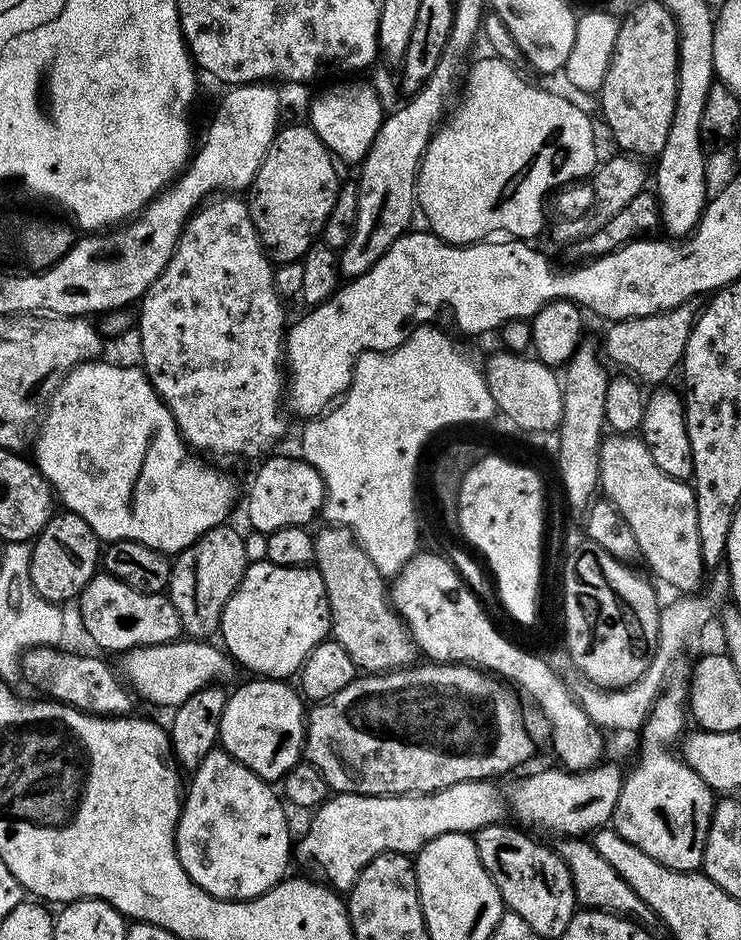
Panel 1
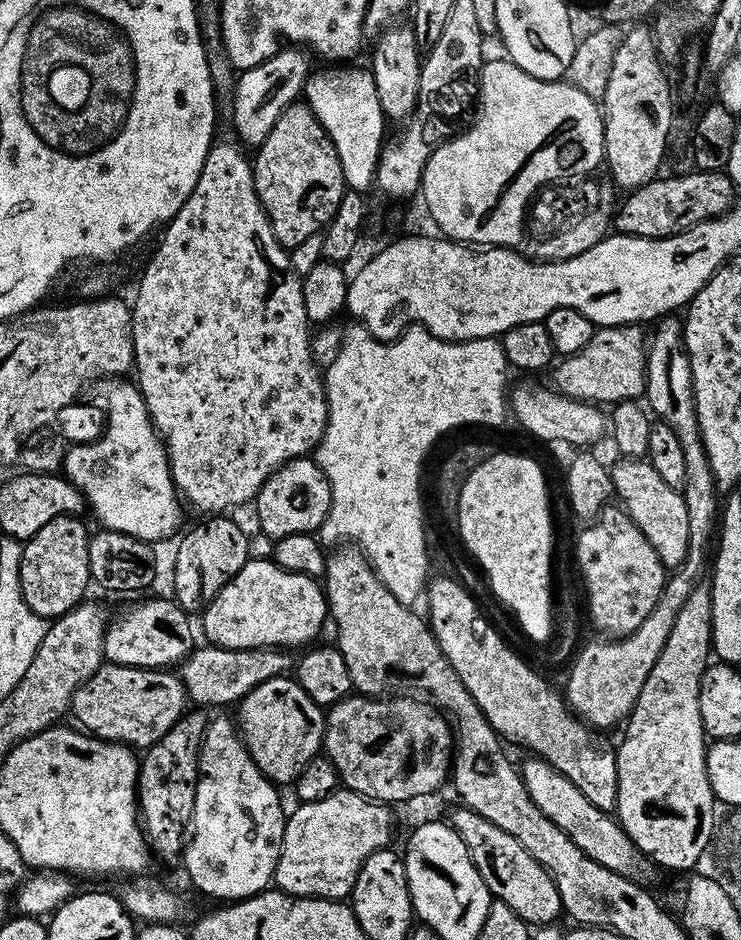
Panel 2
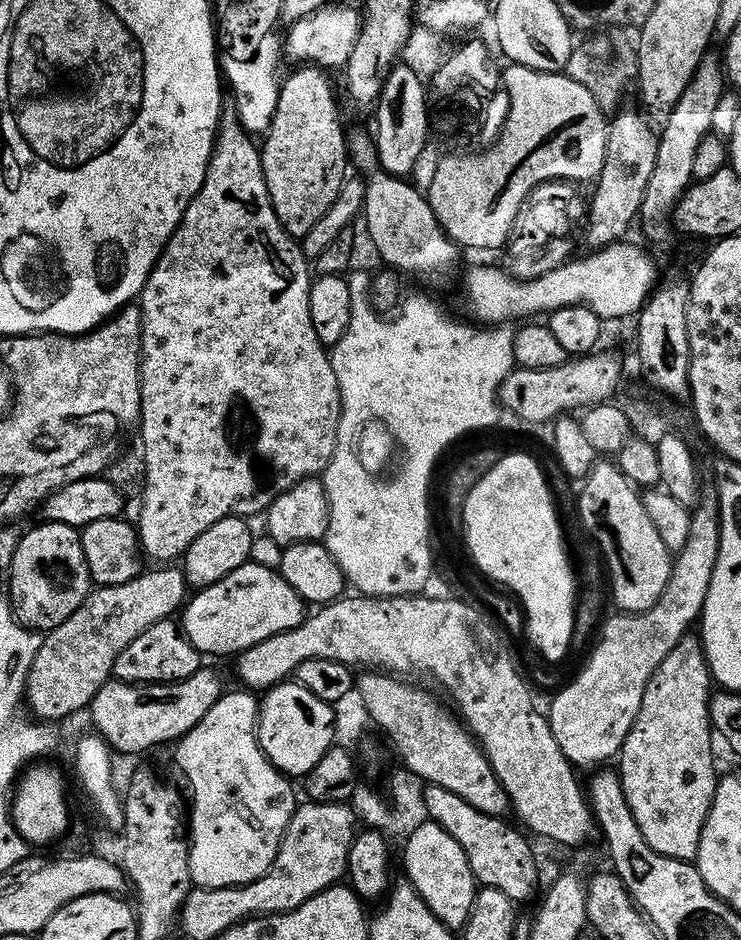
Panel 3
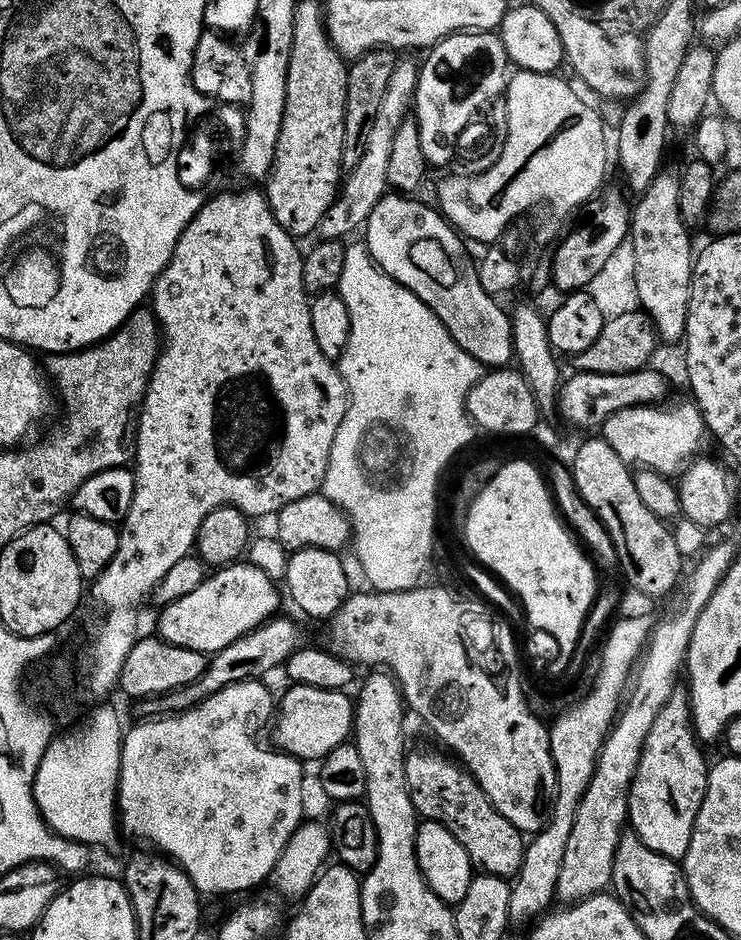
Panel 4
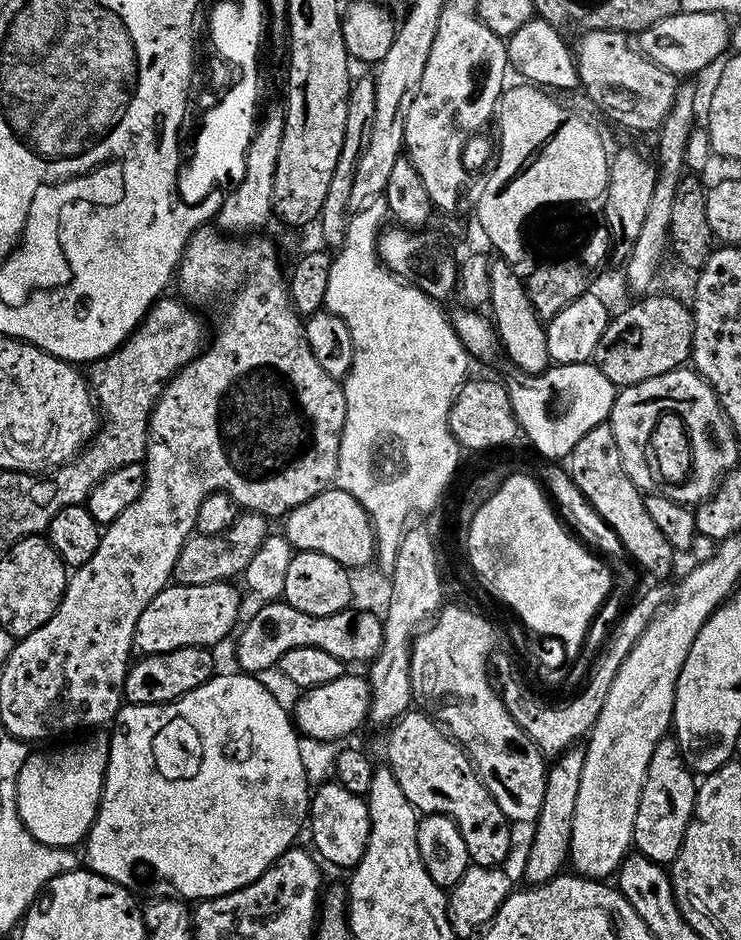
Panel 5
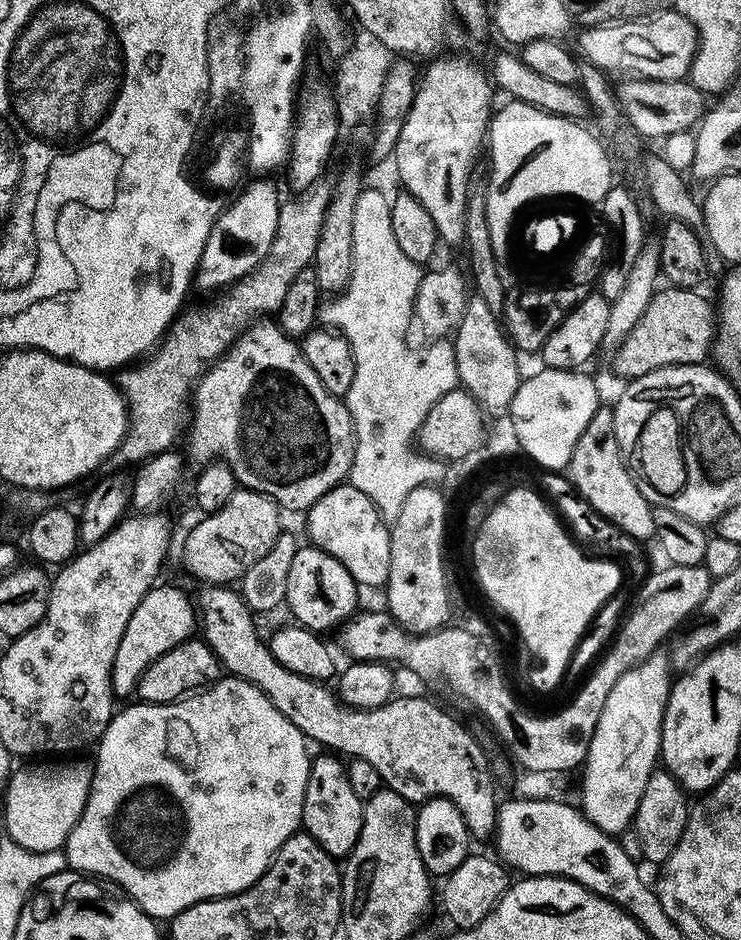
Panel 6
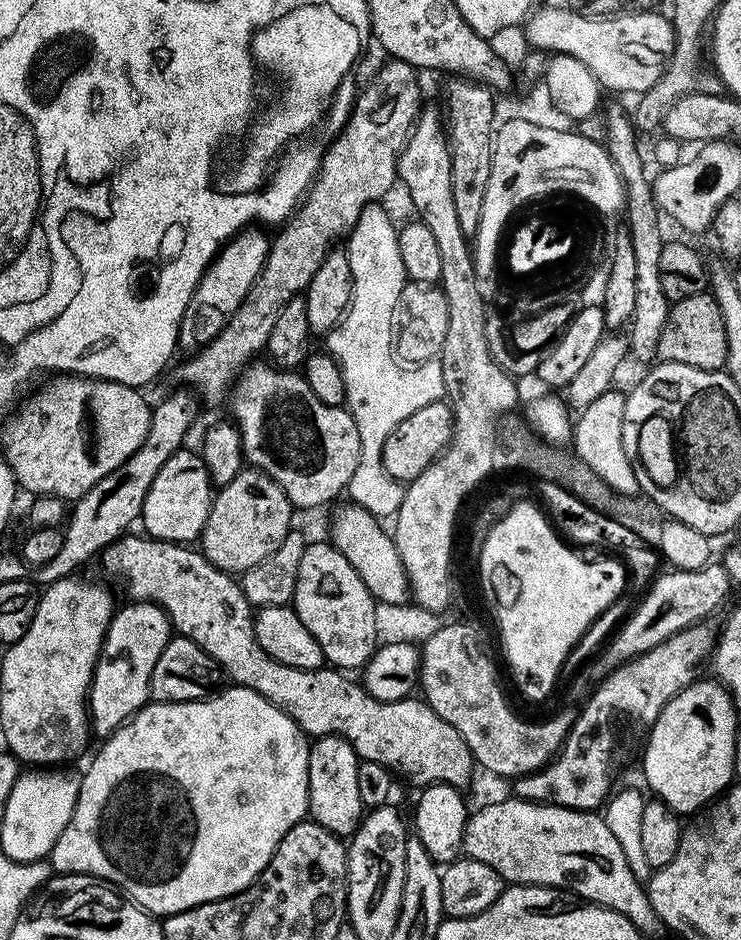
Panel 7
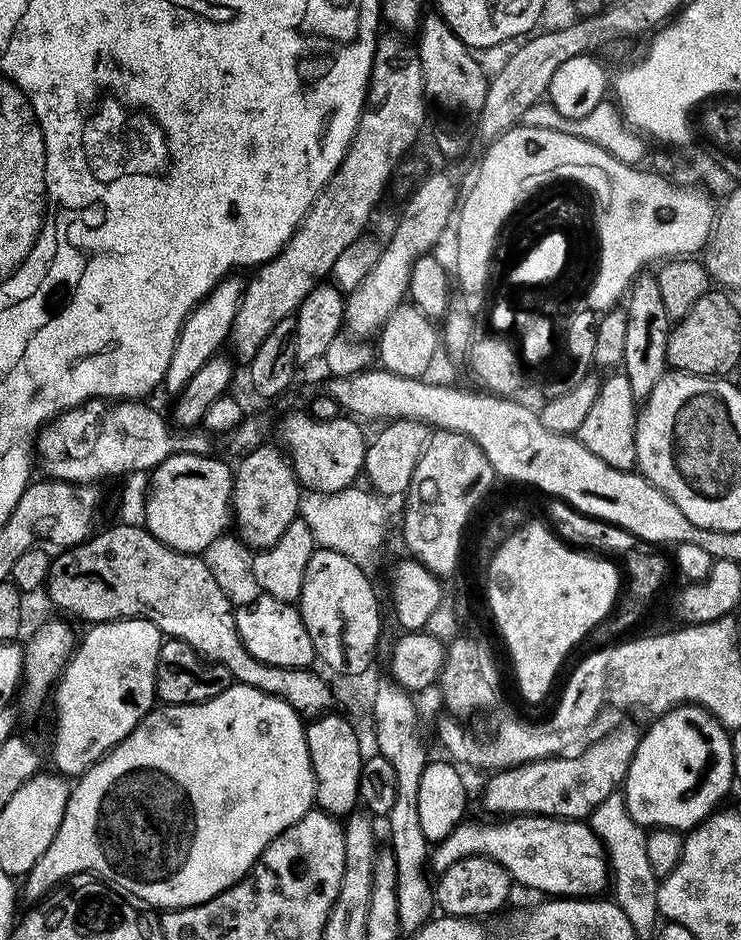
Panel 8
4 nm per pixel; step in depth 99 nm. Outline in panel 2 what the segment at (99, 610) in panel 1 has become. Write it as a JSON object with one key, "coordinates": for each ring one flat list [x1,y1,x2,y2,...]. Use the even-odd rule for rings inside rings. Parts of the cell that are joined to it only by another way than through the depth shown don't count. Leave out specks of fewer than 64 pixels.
{"coordinates":[[167,599,144,600,109,623,104,630,104,659,107,663,168,670,188,657,194,647,189,613,175,599]]}

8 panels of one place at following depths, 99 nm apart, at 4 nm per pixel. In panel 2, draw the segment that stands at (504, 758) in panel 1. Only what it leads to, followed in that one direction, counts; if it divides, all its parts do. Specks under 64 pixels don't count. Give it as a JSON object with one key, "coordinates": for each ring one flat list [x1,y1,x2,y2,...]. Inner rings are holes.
{"coordinates":[[349,694,343,700,331,705,327,709,324,718,324,743,323,755,330,758,330,762,338,770,341,785,349,792,357,792,360,796,366,796,370,800,381,802,393,802,392,800,412,800,415,796,428,796,440,788,440,783,447,781,450,776,450,765,454,760,454,728,447,715,441,709,411,696,394,696,391,698,377,698,363,694]]}

